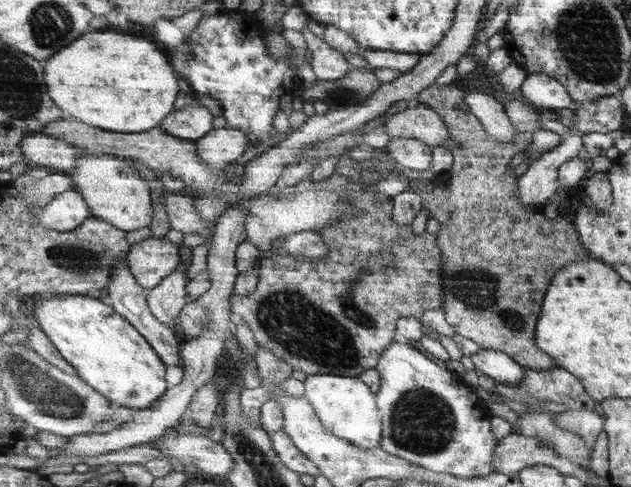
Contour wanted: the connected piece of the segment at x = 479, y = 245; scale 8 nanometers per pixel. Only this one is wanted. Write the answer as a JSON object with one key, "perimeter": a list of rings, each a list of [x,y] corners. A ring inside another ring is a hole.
{"perimeter":[[[433,84],[424,89],[418,97],[420,103],[430,105],[448,124],[451,137],[458,143],[453,149],[453,181],[449,187],[435,185],[431,177],[429,184],[418,180],[415,193],[421,196],[422,204],[428,209],[430,217],[438,219],[441,228],[436,233],[444,258],[444,309],[451,318],[457,334],[473,339],[481,348],[501,351],[525,368],[537,371],[557,369],[557,361],[543,349],[537,347],[536,325],[540,318],[542,303],[555,274],[571,262],[587,261],[590,251],[581,241],[580,232],[575,225],[560,216],[553,219],[533,213],[533,205],[523,205],[516,195],[517,170],[509,171],[513,157],[529,150],[534,132],[518,132],[514,141],[503,144],[496,136],[489,135],[484,124],[471,111],[463,98],[463,91],[450,84]]]}

